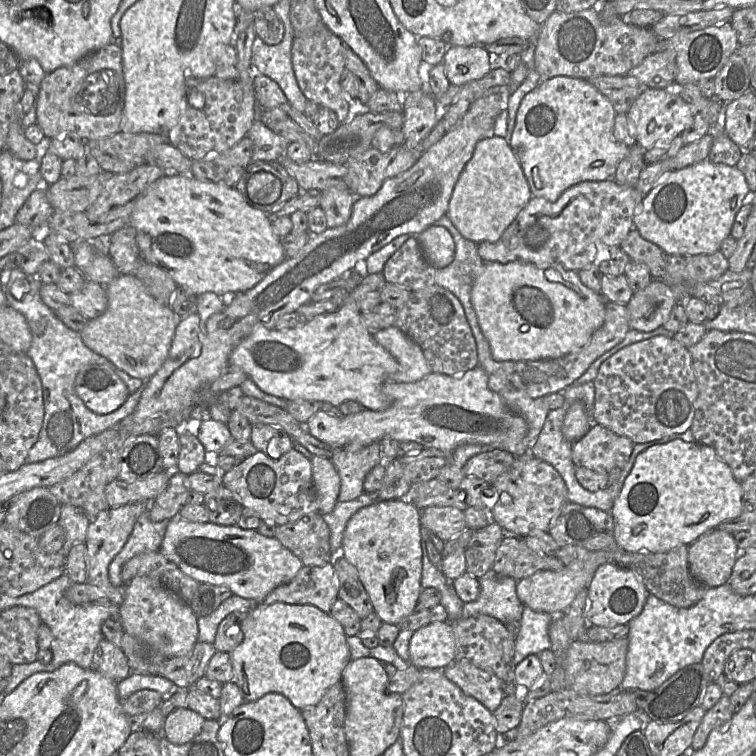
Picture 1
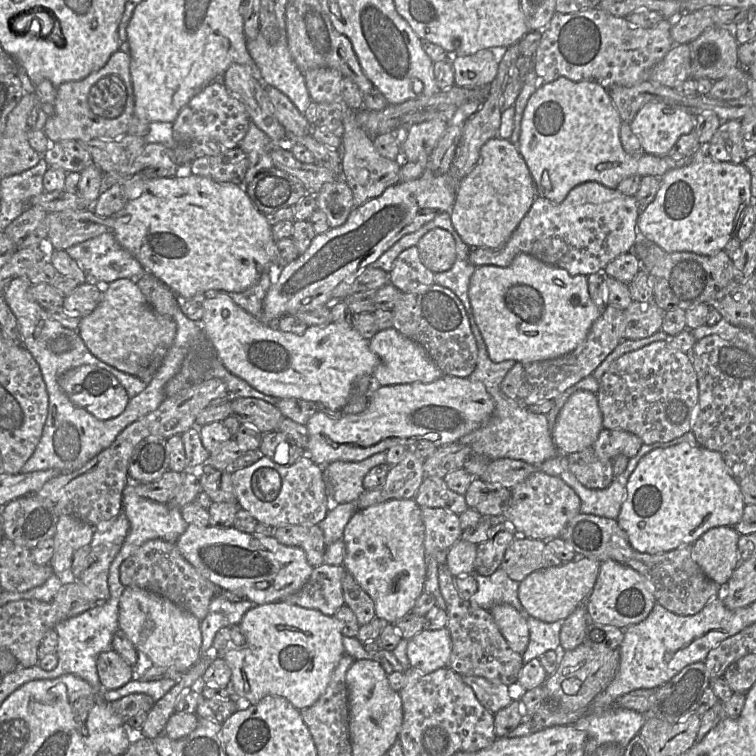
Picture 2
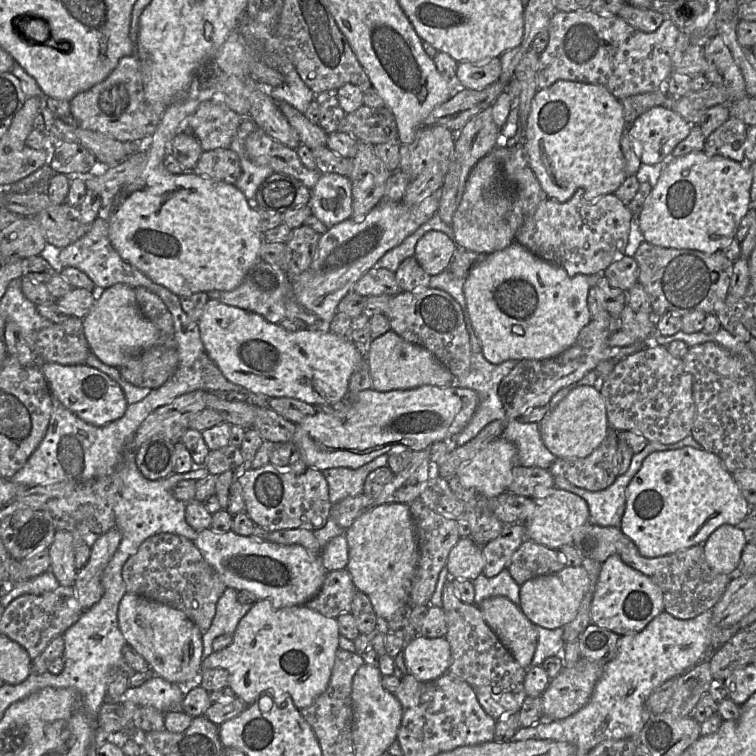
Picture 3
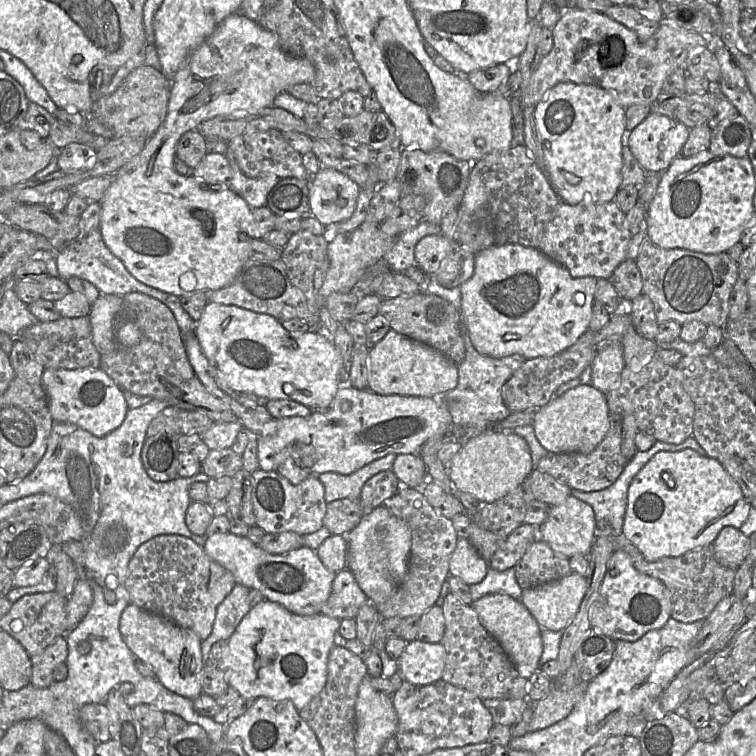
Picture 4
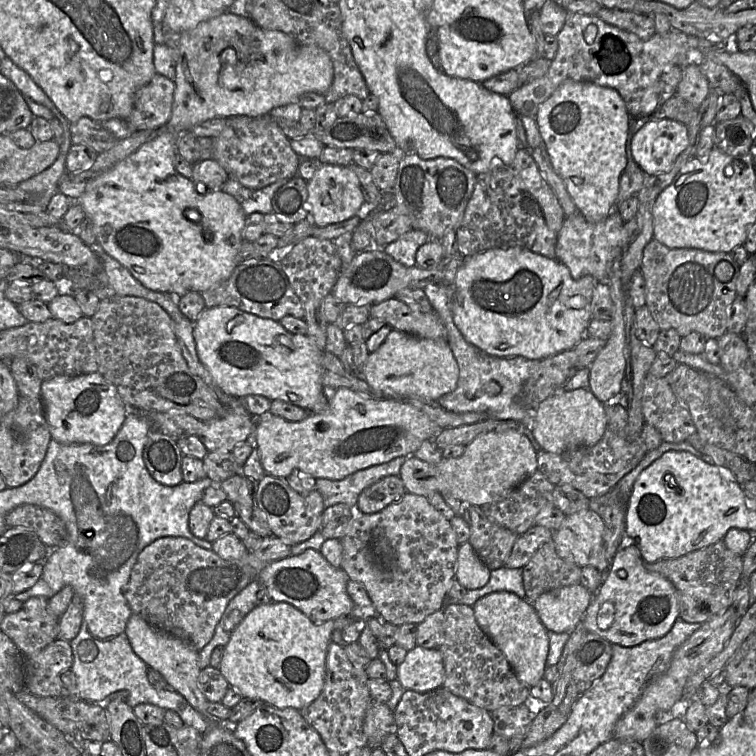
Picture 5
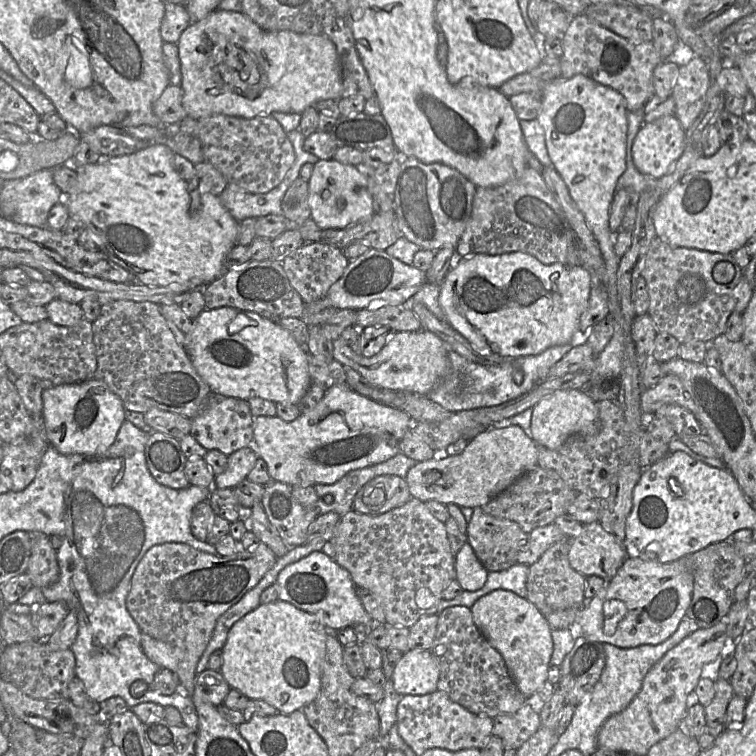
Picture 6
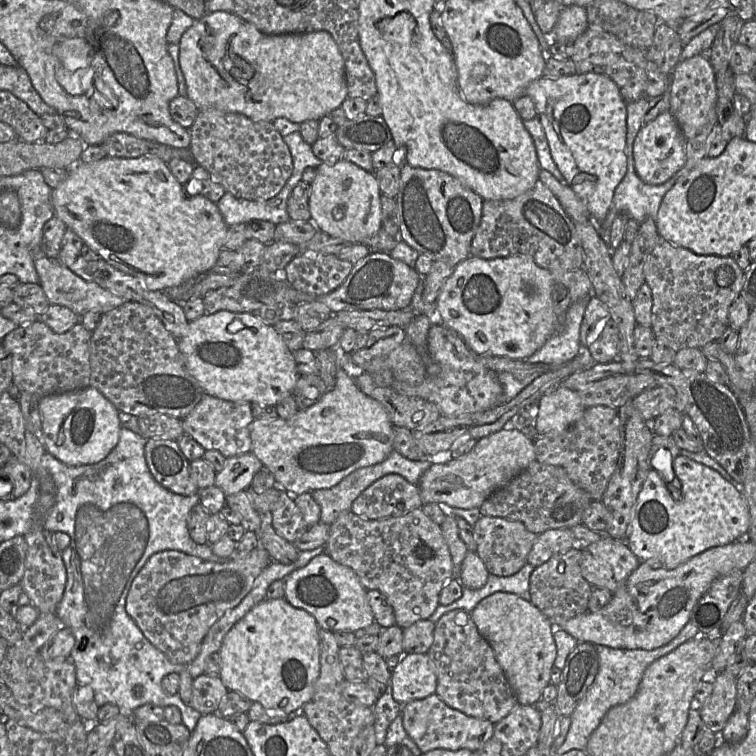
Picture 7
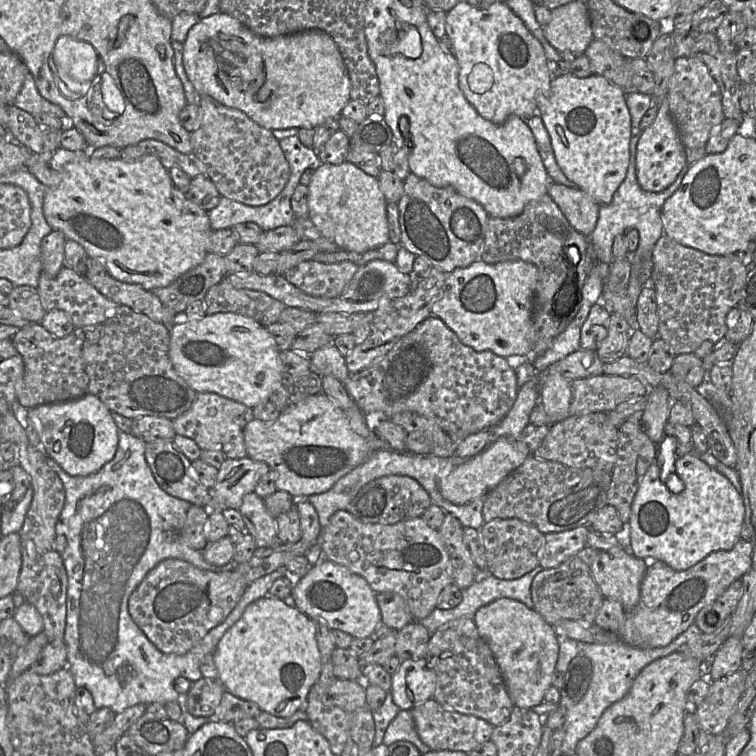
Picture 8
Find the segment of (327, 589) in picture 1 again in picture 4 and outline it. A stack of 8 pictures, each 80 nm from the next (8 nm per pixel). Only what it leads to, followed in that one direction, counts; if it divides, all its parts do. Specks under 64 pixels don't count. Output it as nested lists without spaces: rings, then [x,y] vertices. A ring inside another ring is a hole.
[[[345,568],[336,573],[331,594],[322,606],[321,613],[337,619],[355,619],[361,606],[367,602],[370,601],[353,573]]]

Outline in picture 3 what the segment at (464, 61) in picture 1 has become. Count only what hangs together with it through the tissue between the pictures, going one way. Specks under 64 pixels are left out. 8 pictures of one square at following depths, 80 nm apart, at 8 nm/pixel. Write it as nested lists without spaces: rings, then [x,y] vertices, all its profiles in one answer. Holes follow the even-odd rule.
[[[500,58],[484,63],[458,62],[456,81],[459,87],[468,90],[483,90],[497,82],[501,75]]]

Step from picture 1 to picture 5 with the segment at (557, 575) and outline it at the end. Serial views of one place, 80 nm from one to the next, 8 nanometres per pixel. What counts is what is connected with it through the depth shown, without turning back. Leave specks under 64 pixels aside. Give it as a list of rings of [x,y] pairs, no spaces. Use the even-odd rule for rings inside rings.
[[[577,584],[546,592],[532,605],[548,631],[571,633],[582,622],[593,597]]]

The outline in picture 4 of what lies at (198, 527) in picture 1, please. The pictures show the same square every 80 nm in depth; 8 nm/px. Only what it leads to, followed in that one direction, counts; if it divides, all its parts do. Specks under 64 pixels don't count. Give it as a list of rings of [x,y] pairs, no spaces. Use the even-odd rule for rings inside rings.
[[[228,531],[206,537],[203,545],[207,555],[229,570],[238,584],[259,590],[266,599],[283,605],[300,615],[321,613],[328,600],[336,573],[328,570],[316,551],[301,546],[284,554],[271,554],[264,551],[246,536],[238,536]]]

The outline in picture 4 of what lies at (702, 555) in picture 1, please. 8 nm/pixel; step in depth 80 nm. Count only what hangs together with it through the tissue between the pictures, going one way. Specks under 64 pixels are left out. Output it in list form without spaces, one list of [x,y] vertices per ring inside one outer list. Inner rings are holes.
[[[726,526],[719,532],[711,547],[719,564],[736,569],[749,554],[750,539],[739,529]]]

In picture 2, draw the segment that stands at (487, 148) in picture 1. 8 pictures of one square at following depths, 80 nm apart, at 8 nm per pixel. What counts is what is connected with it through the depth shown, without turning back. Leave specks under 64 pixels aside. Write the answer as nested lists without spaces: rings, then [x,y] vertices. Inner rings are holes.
[[[493,138],[483,145],[476,165],[460,183],[450,217],[453,227],[471,249],[500,248],[508,242],[537,197],[518,146],[507,139]]]

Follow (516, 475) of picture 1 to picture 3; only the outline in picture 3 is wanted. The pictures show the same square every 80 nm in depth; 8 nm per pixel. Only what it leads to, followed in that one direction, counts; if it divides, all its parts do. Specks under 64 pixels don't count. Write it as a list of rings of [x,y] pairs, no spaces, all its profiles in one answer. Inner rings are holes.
[[[554,487],[545,497],[533,499],[536,505],[534,513],[523,523],[526,539],[557,550],[564,545],[573,545],[573,536],[577,529],[590,521],[588,504],[580,496]]]

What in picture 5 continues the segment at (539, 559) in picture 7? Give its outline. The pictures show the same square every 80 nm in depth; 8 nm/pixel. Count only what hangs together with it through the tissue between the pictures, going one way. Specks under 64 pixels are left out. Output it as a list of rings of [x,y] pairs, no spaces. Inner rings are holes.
[[[539,525],[518,535],[504,567],[523,569],[543,544],[552,541],[552,537],[551,529]]]

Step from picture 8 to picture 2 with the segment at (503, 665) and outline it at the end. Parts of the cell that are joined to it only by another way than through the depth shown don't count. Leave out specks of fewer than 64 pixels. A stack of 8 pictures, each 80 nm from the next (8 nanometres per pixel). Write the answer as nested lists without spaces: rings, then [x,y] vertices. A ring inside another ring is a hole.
[[[497,604],[489,611],[511,649],[522,655],[529,643],[526,618],[509,604]]]

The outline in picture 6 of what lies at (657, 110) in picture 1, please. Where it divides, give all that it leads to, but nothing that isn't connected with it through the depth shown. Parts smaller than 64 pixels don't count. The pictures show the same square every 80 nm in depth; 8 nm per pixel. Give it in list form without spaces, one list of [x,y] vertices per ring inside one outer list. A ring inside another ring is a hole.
[[[675,115],[644,123],[632,144],[632,159],[643,174],[659,179],[682,155],[686,130]]]

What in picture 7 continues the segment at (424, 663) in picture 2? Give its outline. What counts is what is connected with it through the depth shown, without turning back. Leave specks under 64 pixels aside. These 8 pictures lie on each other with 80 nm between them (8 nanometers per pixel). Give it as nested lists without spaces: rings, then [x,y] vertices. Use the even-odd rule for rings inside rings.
[[[427,653],[407,654],[392,671],[392,694],[395,701],[406,704],[436,693],[437,673]]]

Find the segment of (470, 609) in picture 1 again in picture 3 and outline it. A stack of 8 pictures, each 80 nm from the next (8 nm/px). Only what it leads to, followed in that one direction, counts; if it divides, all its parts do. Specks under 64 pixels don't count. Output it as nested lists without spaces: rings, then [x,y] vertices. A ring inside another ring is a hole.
[[[503,569],[494,577],[486,577],[481,574],[472,582],[475,591],[475,605],[479,605],[482,601],[491,597],[504,596],[516,606],[521,606],[520,585],[515,582],[507,569]]]

